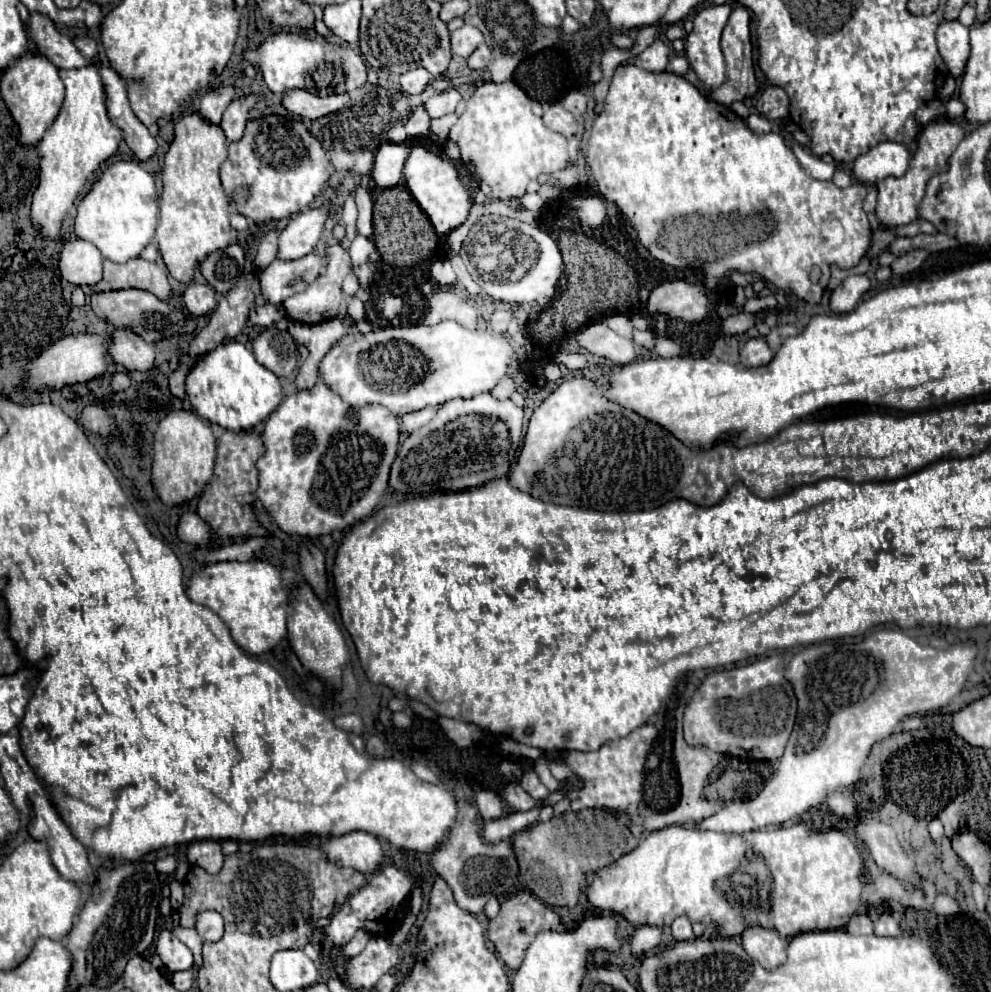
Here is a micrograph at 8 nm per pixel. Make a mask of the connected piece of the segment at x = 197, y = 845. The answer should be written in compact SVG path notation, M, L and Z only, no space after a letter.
M200 840L200 842L192 842L188 846L188 862L194 866L204 868L208 874L218 874L222 868L222 850L220 850L220 842L214 840Z

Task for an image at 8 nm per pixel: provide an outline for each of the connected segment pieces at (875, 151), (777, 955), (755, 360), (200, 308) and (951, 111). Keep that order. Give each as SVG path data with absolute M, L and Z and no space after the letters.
M882 142L854 160L852 174L862 184L878 184L888 176L902 176L908 168L910 154L904 144Z
M748 926L742 936L742 948L746 954L754 960L758 960L766 970L774 970L784 962L784 948L780 934L774 928L762 928L762 926Z
M752 338L744 344L740 350L740 362L744 366L764 366L774 358L774 352L770 350L766 338Z
M190 282L182 294L182 300L192 316L204 316L216 308L216 292L202 282Z
M950 98L948 100L948 104L946 104L946 110L948 110L948 116L950 118L960 118L960 116L964 116L964 112L966 112L966 106L962 104L962 100L960 98Z

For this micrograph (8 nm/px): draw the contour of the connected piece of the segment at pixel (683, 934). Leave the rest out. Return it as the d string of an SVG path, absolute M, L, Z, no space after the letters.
M680 916L680 918L676 918L676 920L672 922L672 936L674 936L676 940L690 940L690 938L694 936L692 924L690 924L690 920L688 920L686 916Z

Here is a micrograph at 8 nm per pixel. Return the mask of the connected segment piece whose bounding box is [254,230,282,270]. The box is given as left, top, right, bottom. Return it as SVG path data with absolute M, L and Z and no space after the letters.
M270 230L260 246L258 246L258 254L256 254L256 260L254 260L254 266L264 270L266 266L270 266L274 260L276 260L276 254L278 254L278 236L280 236L282 230Z

